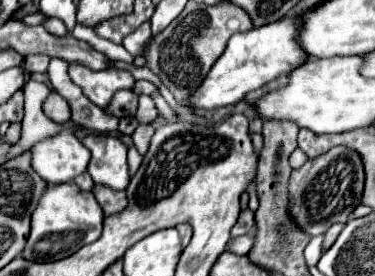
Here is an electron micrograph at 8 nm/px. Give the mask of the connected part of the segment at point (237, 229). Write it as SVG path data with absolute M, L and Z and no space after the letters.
M246 208L246 210L240 212L240 218L234 224L234 228L232 228L230 234L250 234L252 228L254 228L254 212Z

